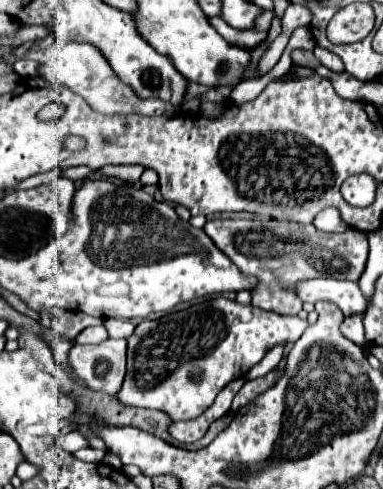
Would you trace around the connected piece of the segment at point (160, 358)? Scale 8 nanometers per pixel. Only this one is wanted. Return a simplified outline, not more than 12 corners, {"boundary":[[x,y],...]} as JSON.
{"boundary":[[223,296],[127,338],[117,398],[193,420],[299,316]]}

